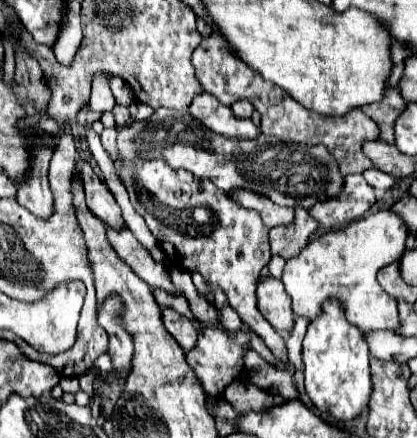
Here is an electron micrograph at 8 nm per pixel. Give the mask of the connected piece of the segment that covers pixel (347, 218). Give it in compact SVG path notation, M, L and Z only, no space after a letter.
M347 175L341 195L327 201L317 201L309 207L309 215L319 223L319 231L343 229L361 219L377 201L373 187L361 175Z

